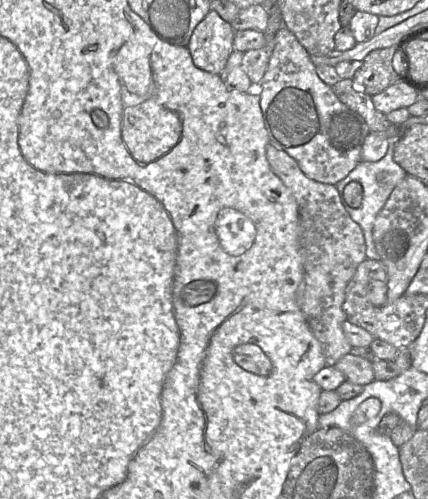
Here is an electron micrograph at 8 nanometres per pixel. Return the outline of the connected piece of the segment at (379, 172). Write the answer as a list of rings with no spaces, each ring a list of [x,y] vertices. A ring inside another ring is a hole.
[[[391,143],[385,156],[381,160],[377,162],[360,161],[343,180],[335,184],[343,207],[350,215],[351,219],[359,224],[362,228],[366,244],[365,253],[367,259],[377,261],[380,260],[380,256],[375,248],[373,241],[374,221],[379,211],[383,208],[394,187],[400,181],[402,181],[406,177],[406,175],[408,175],[406,171],[394,161],[394,144]],[[352,181],[360,183],[363,187],[362,205],[357,209],[350,207],[344,198],[344,189],[346,185]]]

